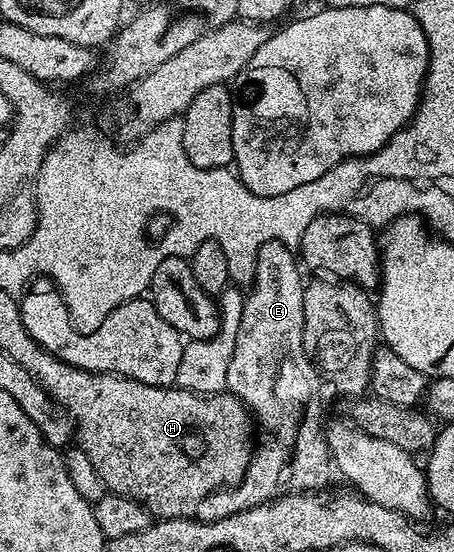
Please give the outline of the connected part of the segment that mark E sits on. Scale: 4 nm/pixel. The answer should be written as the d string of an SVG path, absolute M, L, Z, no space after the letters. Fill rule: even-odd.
M279 240L265 242L257 254L255 263L255 279L249 285L243 302L241 326L237 330L237 342L233 350L233 358L229 358L229 378L226 391L236 396L247 405L254 423L263 427L267 441L254 449L251 465L245 470L241 482L229 488L209 494L197 505L194 519L205 522L217 522L221 518L229 518L234 512L244 512L265 504L269 500L277 500L281 496L318 492L326 489L326 484L333 476L333 461L327 445L325 420L322 420L323 408L319 405L319 369L308 356L303 345L305 330L305 302L303 290L305 276L299 273L300 261L296 253Z

